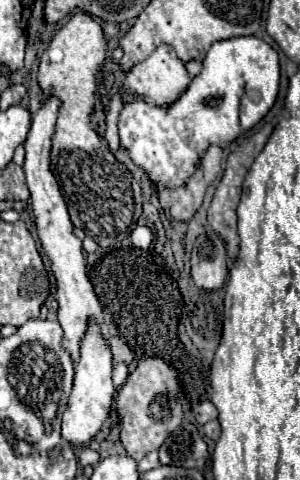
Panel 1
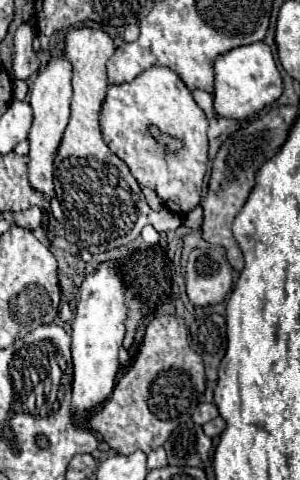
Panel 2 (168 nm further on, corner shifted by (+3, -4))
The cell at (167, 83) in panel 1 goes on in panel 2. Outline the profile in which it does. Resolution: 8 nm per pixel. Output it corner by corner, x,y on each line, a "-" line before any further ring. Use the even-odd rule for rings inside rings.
151,67
131,83
109,85
99,123
105,143
129,165
139,185
153,189
165,207
179,217
195,209
207,171
207,117
195,103
191,91
171,69
-
149,127
181,141
181,149
167,151
147,133

